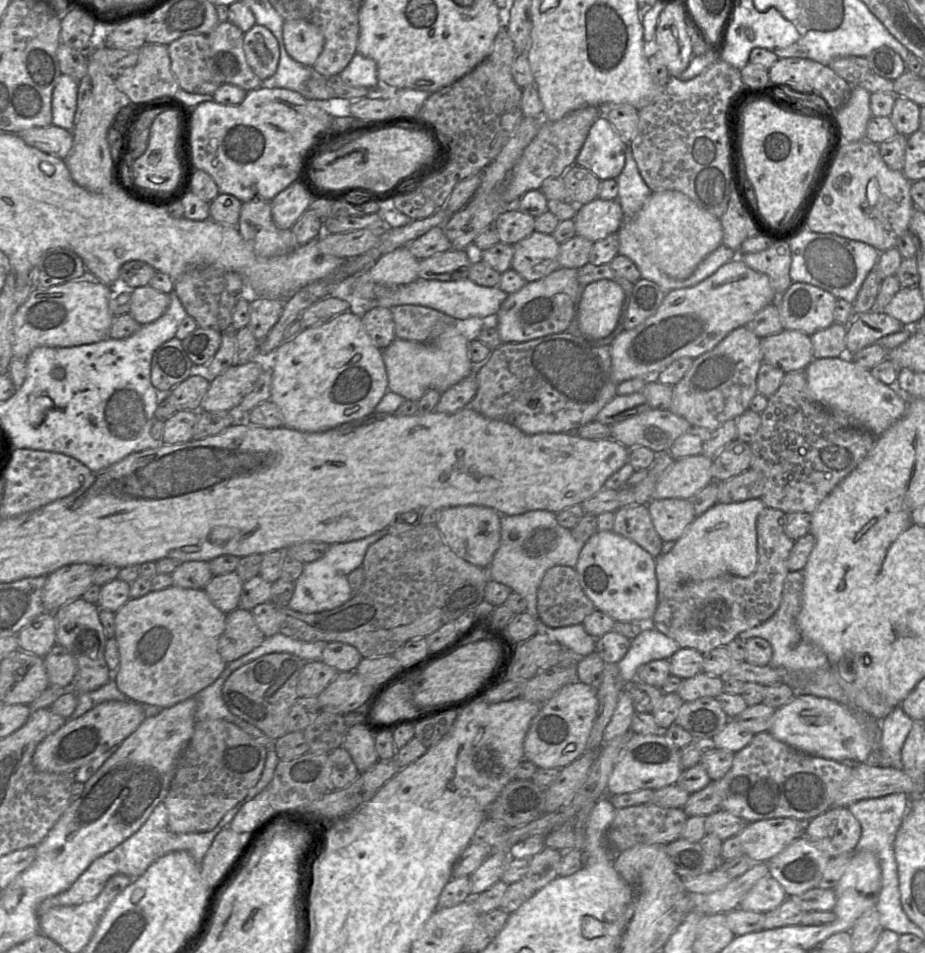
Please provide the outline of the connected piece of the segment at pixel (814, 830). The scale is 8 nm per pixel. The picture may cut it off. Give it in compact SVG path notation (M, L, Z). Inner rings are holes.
M831 807L806 824L805 836L828 857L858 851L861 824L848 807Z

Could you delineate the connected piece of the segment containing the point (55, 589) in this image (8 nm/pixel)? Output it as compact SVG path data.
M86 563L69 564L47 575L42 590L44 611L54 612L81 597L92 584L95 568Z

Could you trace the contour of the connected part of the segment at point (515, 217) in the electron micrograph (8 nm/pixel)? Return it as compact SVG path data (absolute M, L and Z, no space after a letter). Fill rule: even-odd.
M518 210L502 212L494 222L499 241L514 245L535 231L535 217Z

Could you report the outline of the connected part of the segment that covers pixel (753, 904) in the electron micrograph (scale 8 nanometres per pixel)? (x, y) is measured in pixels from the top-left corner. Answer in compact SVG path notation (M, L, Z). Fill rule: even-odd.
M770 875L758 880L744 895L739 909L767 913L776 909L788 898L782 886Z

